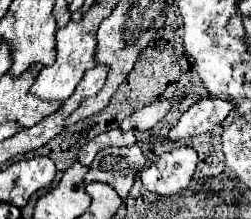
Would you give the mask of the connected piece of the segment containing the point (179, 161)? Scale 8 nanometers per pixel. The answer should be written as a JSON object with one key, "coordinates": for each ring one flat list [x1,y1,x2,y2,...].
{"coordinates":[[180,147,176,151,162,153,150,167,142,169,140,181,152,193,174,195,190,183,196,161,198,157,192,147]]}

